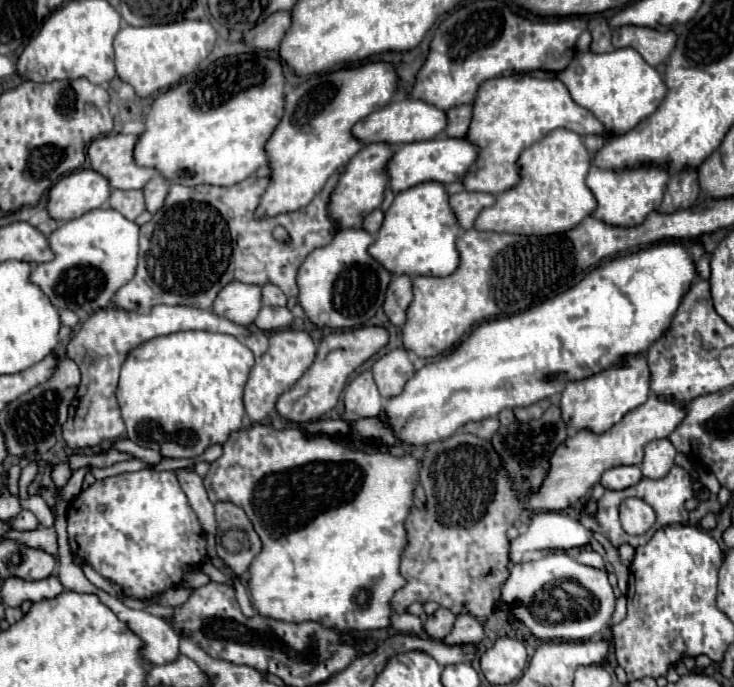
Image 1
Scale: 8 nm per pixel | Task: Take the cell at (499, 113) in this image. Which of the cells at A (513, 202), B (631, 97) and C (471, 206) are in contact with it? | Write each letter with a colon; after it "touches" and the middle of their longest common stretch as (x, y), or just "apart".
A: touches (531, 145)
B: touches (581, 105)
C: touches (481, 192)

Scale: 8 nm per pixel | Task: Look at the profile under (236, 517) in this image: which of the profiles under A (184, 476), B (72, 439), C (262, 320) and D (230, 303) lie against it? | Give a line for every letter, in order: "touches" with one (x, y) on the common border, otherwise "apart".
A: touches (215, 517)
B: apart
C: apart
D: apart

